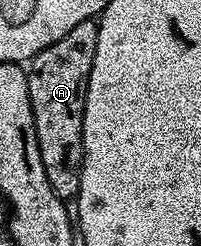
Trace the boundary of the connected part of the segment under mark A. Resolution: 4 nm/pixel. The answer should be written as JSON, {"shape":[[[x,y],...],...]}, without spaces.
{"shape":[[[94,21],[77,24],[73,32],[61,36],[57,44],[49,44],[49,48],[31,59],[27,70],[27,87],[41,164],[45,164],[45,176],[53,192],[64,200],[74,199],[81,188],[83,113],[93,56],[97,52],[98,31],[98,25]]]}

